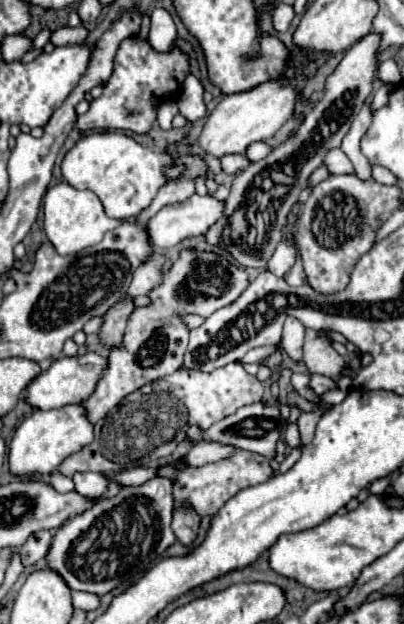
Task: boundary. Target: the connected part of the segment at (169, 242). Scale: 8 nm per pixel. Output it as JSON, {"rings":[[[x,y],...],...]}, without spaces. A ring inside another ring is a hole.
{"rings":[[[192,194],[188,200],[184,202],[176,202],[170,206],[164,206],[156,216],[150,218],[148,222],[148,234],[150,240],[156,248],[164,250],[164,248],[172,248],[176,246],[180,240],[188,238],[188,236],[198,236],[208,232],[222,216],[222,208],[226,206],[224,200],[216,200],[212,196],[200,196],[200,194]]]}

